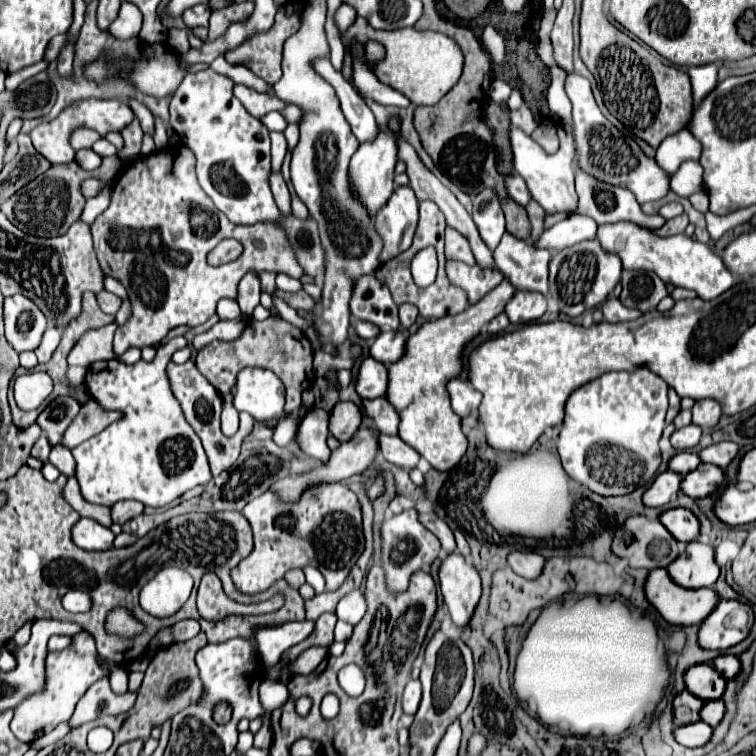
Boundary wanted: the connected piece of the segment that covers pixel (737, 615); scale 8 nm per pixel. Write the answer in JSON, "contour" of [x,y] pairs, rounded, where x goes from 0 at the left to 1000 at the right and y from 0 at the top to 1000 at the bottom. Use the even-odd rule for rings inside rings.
{"contour":[[[955,792],[923,827],[923,853],[929,858],[963,858],[987,845],[995,821],[997,811],[992,800]]]}

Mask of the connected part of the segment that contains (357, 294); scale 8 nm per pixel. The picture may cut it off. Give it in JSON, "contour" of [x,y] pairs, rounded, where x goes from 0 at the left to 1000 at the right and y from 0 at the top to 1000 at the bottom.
{"contour":[[[495,361],[479,364],[468,372],[466,396],[463,396],[463,417],[476,425],[495,427],[500,435],[526,438],[526,403],[519,396],[516,382],[497,369]]]}

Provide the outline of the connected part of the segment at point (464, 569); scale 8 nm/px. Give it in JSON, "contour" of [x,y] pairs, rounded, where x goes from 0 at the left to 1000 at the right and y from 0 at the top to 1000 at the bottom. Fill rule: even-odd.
{"contour":[[[595,731],[579,755],[582,782],[587,787],[587,798],[593,803],[593,813],[601,827],[608,832],[619,827],[627,803],[635,792],[635,761],[627,747],[616,745],[616,739],[606,731]]]}

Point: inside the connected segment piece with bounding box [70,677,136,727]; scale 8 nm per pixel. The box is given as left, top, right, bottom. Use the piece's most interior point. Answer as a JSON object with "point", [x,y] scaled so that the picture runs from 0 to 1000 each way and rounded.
{"point":[131,926]}

